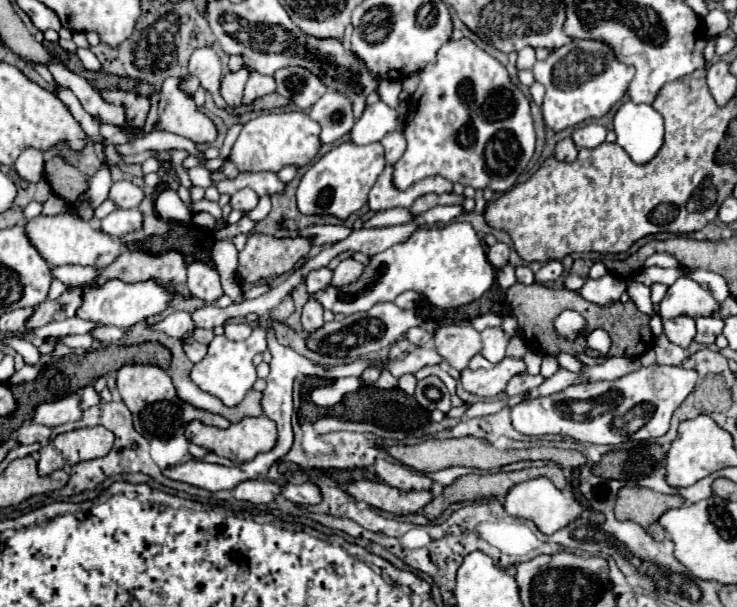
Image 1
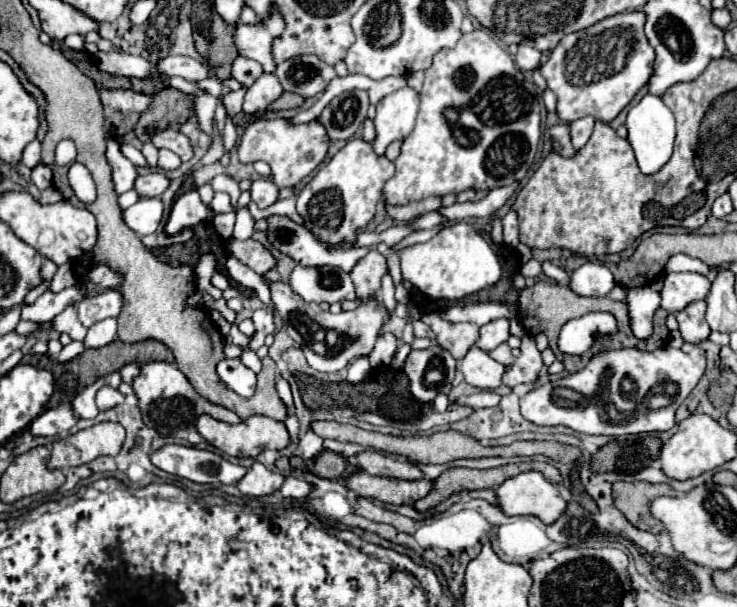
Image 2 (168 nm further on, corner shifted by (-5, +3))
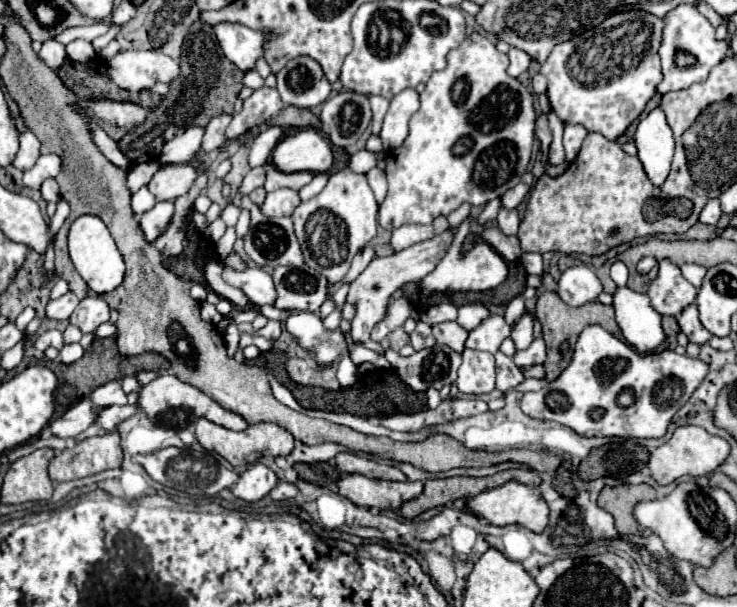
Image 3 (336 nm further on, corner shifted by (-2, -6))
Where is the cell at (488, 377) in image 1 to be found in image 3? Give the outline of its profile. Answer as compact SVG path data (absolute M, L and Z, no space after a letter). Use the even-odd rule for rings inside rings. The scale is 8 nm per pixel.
M464 350L456 386L464 394L490 394L494 390L494 356L480 350Z

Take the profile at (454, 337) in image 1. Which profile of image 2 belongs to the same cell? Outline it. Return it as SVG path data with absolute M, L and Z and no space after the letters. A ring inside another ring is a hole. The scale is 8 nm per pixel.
M427 313L427 315L423 315L423 321L435 331L437 343L443 349L449 349L453 353L453 357L459 357L457 361L461 361L461 357L465 357L465 353L477 339L479 327L475 323L449 323L449 321L441 319L439 313Z

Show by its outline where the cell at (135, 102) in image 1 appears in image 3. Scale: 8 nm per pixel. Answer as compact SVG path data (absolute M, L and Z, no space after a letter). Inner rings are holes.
M92 100L88 102L88 110L94 122L98 122L98 126L102 126L102 130L106 130L106 134L116 142L140 126L148 114L148 110L138 104L112 100Z

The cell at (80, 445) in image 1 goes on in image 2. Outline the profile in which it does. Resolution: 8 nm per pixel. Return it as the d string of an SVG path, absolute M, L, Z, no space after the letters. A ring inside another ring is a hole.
M99 423L79 431L67 439L59 439L51 447L51 469L77 467L101 455L117 455L125 441L125 429L119 423Z

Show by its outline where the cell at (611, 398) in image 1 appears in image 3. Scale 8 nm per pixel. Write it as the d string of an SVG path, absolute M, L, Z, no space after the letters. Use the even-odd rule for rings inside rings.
M588 326L582 330L570 366L554 380L548 382L538 392L528 392L522 396L522 412L534 420L558 422L572 428L580 436L618 436L618 438L662 438L668 430L672 416L688 402L692 392L702 384L708 374L708 364L698 358L680 356L674 350L664 350L658 354L638 354L632 346L614 338L602 326ZM624 390L632 392L634 402L630 406L620 404L620 394Z

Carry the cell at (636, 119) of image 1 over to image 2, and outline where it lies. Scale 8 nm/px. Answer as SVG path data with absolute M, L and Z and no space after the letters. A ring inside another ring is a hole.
M645 95L629 113L627 113L627 121L625 127L629 131L629 143L635 151L639 169L645 175L657 173L673 155L673 141L675 141L675 117L671 113L671 109L661 101L661 97L657 95Z

